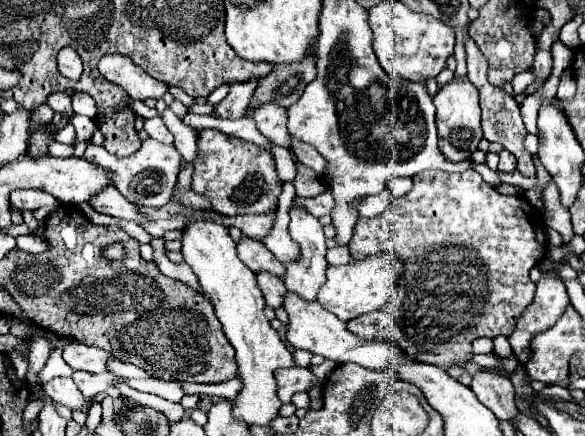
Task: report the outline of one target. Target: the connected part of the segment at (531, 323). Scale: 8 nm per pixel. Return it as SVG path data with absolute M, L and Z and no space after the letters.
M541 277L537 283L537 293L533 303L525 309L517 323L517 331L509 337L509 343L519 361L527 361L531 351L531 339L539 331L551 329L569 305L569 295L565 283L557 277Z

